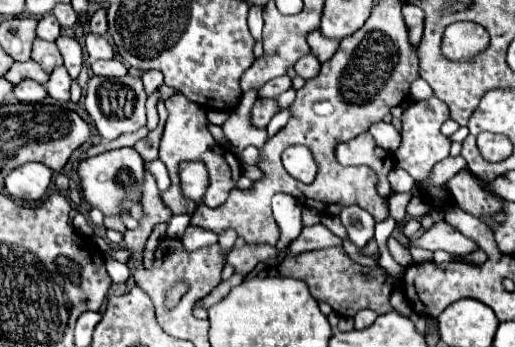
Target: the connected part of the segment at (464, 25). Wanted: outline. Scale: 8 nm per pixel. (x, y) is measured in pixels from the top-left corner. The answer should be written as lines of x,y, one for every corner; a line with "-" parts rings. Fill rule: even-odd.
468,21
452,23
446,27
442,39
442,53
448,59
474,57
474,53
482,53
482,49
486,49
486,41
486,29
482,29
480,25

